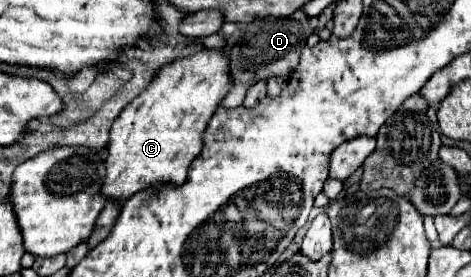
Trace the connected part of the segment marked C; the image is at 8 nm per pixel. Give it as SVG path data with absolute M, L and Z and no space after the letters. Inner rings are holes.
M201 49L195 55L165 65L157 73L157 77L149 83L149 87L139 97L135 97L111 125L107 143L109 155L105 159L107 173L103 181L103 197L123 203L127 197L133 197L135 193L145 189L159 189L161 185L167 183L181 185L187 177L191 161L203 149L203 131L229 89L231 89L229 57L221 49Z

